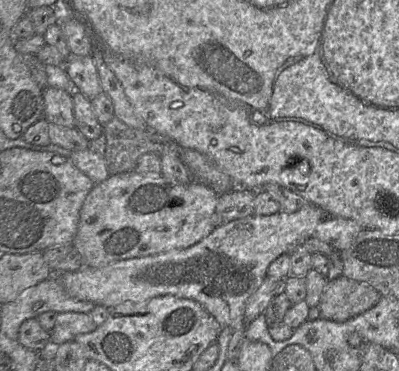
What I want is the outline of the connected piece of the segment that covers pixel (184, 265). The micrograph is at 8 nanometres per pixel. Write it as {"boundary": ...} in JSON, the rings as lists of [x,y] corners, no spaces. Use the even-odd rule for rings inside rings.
{"boundary":[[[314,204],[292,212],[278,212],[272,215],[251,214],[244,218],[218,225],[207,237],[184,249],[175,249],[158,255],[118,261],[103,267],[83,267],[77,271],[59,273],[58,279],[69,296],[113,309],[125,302],[145,305],[150,299],[171,295],[190,299],[203,306],[221,326],[245,330],[244,310],[248,298],[260,287],[266,278],[270,263],[282,254],[290,254],[306,239],[313,237],[317,225],[327,214]]]}

